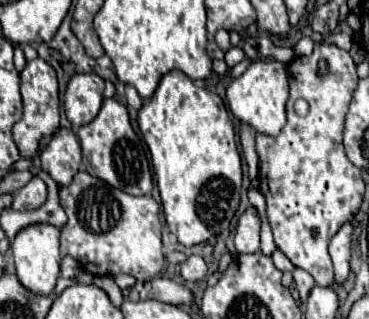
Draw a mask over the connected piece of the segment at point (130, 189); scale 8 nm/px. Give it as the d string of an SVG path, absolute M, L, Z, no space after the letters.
M103 100L103 106L93 122L81 126L77 130L77 138L83 148L83 166L85 170L111 184L113 188L119 188L131 196L143 196L149 194L153 188L153 177L147 156L143 152L143 146L137 138L137 134L131 128L127 108L119 104L117 100Z

